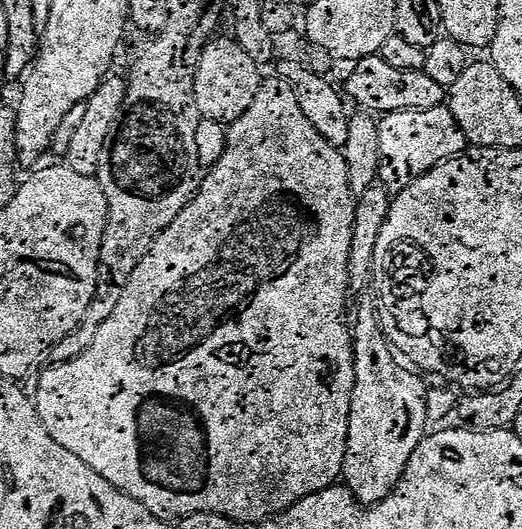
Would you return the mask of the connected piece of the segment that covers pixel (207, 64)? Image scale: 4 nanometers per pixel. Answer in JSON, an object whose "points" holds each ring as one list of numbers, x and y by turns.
{"points":[[230,37,208,41,195,69,195,99,203,118,224,124,235,122,253,104,259,91,261,69]]}

